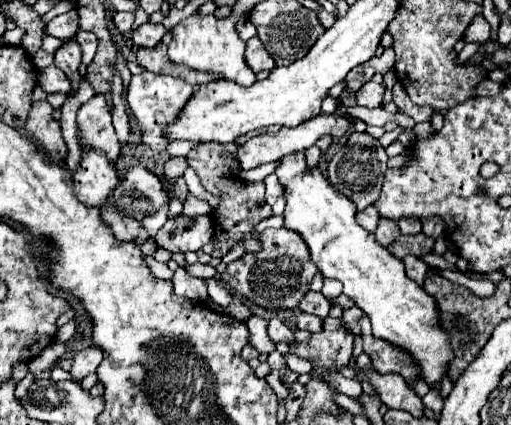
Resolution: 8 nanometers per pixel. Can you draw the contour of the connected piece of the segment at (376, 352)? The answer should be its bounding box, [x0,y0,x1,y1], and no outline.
[360,317,420,383]

